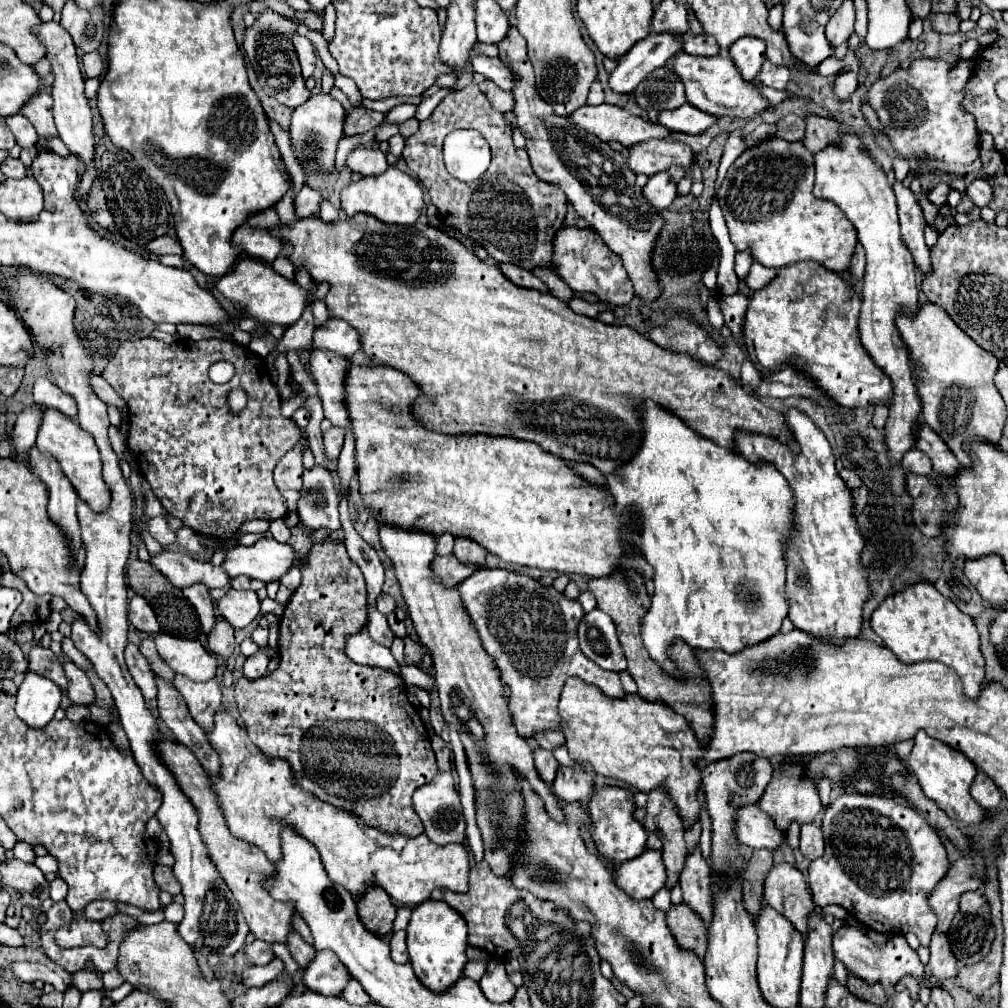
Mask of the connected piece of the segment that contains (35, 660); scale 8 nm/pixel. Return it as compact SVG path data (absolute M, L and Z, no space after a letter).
M34 644L30 648L30 656L28 656L28 672L38 672L38 676L44 676L48 680L52 680L62 692L66 690L66 676L62 672L62 664L58 662L56 654L50 648L44 648L42 644Z

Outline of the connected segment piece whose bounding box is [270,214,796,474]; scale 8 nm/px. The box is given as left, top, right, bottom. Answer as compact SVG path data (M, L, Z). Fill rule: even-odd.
M356 214L352 218L344 218L344 220L336 220L336 222L324 222L318 216L308 216L308 218L300 218L294 224L282 224L276 230L270 230L274 236L278 236L278 240L282 242L282 246L292 246L292 254L290 254L290 262L298 268L306 268L312 276L314 282L328 282L330 290L324 296L326 308L334 318L346 320L360 336L360 346L362 352L374 362L374 364L384 364L390 368L396 368L400 372L404 372L406 376L410 376L418 388L420 388L420 396L418 396L418 408L412 408L414 416L422 422L422 426L426 426L428 430L440 432L440 434L462 434L462 432L488 432L492 436L510 436L510 438L518 438L518 440L530 440L542 446L542 450L570 462L570 460L578 460L578 462L590 462L594 464L602 474L610 474L614 472L616 466L628 462L632 458L632 446L634 452L638 450L640 444L640 424L638 424L638 414L634 412L634 404L642 402L642 400L654 400L656 404L676 412L676 416L680 416L686 424L690 424L690 428L694 428L698 434L714 440L720 446L726 448L734 448L734 430L744 428L750 432L758 432L758 434L770 434L786 444L790 444L792 450L796 450L796 444L790 438L790 432L784 424L784 418L778 410L768 408L764 402L760 402L752 392L744 390L742 386L738 386L732 378L728 378L726 372L716 370L712 366L704 366L698 364L698 360L694 356L688 354L676 354L676 352L666 352L664 348L658 348L656 344L650 344L650 340L646 340L642 334L638 334L632 328L626 326L612 326L612 324L604 324L596 318L588 318L582 314L576 314L566 302L558 300L552 294L542 294L538 290L528 290L528 288L520 288L516 284L512 284L510 280L506 280L506 276L502 276L502 272L498 272L498 266L494 262L482 262L472 250L468 250L456 236L442 232L430 224L414 224L414 226L394 226L394 224L384 224L380 220L376 220L370 214ZM416 236L422 236L428 242L428 248L420 250L414 246Z

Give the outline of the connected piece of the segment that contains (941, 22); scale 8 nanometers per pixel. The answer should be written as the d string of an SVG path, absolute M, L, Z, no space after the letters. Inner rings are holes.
M930 14L932 26L934 30L942 32L942 34L958 34L960 32L960 18L956 14Z

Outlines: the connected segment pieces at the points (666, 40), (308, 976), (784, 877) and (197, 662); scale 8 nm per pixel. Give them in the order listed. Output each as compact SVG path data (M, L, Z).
M652 32L636 42L630 52L620 58L616 70L610 74L610 88L614 92L634 92L634 88L658 66L666 66L668 58L682 50L684 40L670 32Z
M316 950L316 956L308 962L308 966L300 968L300 978L308 990L318 994L338 996L346 986L348 972L344 964L330 950Z
M786 862L772 866L764 882L764 900L776 912L782 912L800 934L806 934L806 916L814 910L814 900L798 868Z
M170 634L156 636L158 656L176 672L192 680L210 680L216 674L216 660L198 640L184 640Z

